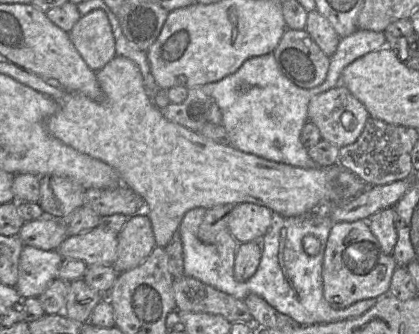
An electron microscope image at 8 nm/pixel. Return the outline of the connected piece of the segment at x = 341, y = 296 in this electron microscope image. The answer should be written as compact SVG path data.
M368 221L334 223L326 244L322 267L324 298L334 308L346 308L364 299L375 299L389 291L397 267L393 256L383 252Z

